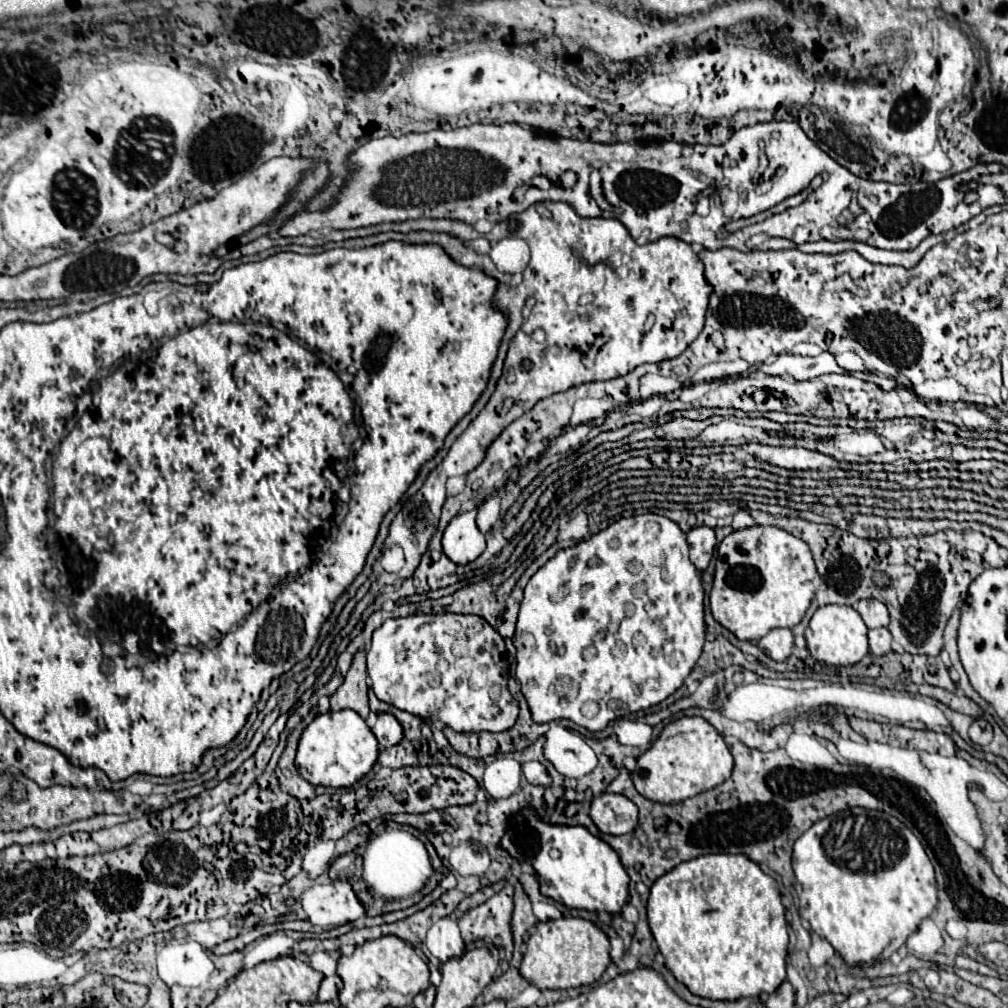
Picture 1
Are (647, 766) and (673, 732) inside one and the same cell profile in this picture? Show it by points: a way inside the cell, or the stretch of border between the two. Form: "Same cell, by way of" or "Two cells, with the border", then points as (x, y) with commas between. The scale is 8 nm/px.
Same cell, by way of (663, 737)

